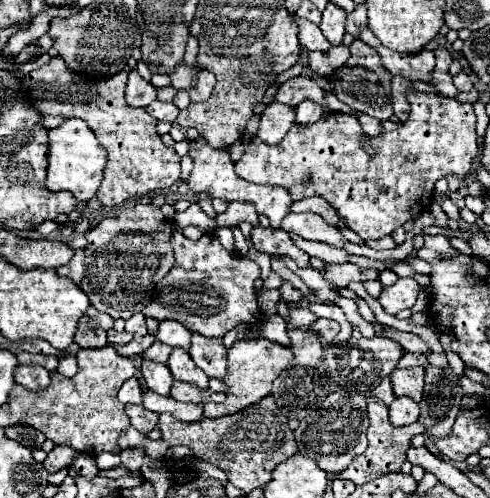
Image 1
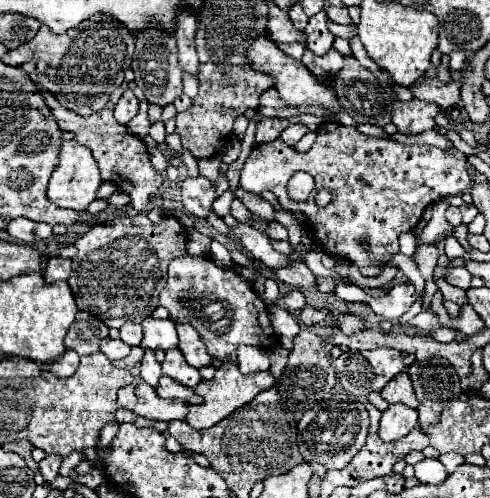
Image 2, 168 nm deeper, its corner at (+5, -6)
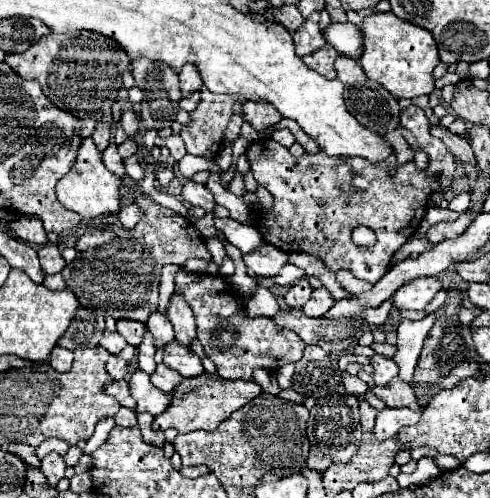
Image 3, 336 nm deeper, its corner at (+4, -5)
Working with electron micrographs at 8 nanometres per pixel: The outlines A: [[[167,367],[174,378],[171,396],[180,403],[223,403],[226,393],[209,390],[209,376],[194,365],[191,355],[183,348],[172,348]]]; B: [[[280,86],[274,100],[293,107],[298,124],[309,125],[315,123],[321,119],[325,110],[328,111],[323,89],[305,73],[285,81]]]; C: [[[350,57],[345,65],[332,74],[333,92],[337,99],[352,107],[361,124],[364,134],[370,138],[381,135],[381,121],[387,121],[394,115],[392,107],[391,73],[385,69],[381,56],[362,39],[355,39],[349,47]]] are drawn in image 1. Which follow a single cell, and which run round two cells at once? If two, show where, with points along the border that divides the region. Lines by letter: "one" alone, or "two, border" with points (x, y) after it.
A: two, border (174, 380), (189, 382), (199, 388), (207, 389)
B: two, border (294, 108), (304, 98), (311, 98), (319, 103), (324, 110)
C: two, border (356, 112), (359, 110), (374, 116), (380, 121)

